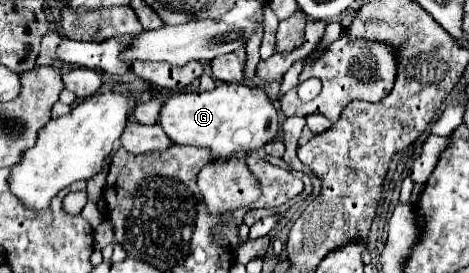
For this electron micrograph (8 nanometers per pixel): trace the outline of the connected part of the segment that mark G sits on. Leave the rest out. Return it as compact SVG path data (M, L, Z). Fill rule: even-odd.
M220 84L212 92L174 94L160 110L160 126L176 144L208 148L216 160L260 150L272 142L280 130L278 112L266 92L246 84Z

